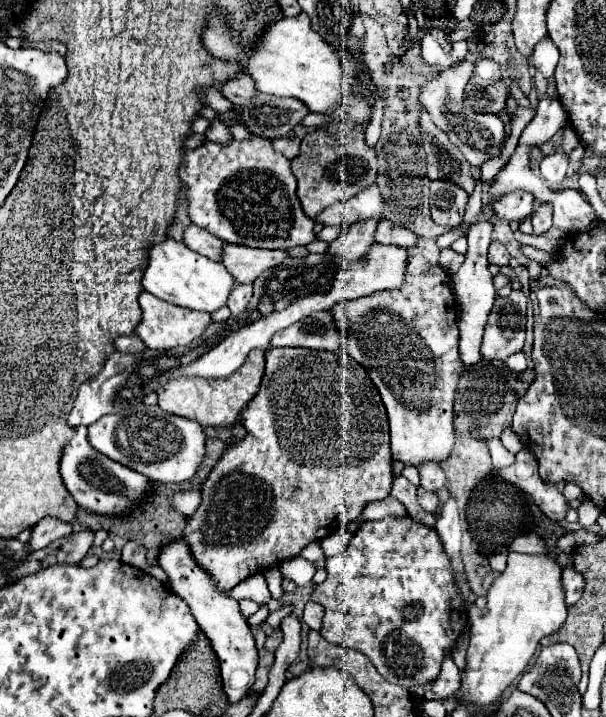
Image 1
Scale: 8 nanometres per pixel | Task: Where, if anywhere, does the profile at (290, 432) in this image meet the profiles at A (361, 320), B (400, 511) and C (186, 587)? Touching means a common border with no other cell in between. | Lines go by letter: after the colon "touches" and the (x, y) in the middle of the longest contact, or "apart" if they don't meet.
A: touches (379, 395)
B: touches (370, 504)
C: touches (202, 565)

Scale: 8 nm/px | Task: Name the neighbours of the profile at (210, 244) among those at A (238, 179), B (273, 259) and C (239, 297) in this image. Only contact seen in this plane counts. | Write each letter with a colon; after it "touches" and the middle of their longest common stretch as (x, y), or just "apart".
A: touches (209, 231)
B: touches (222, 251)
C: apart

